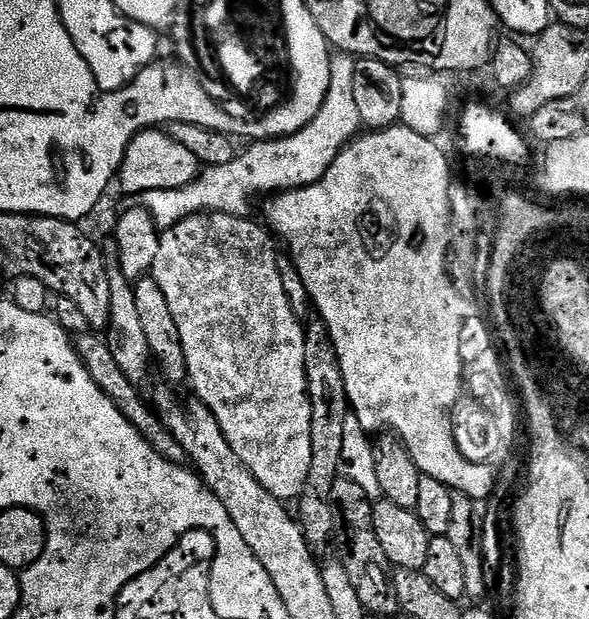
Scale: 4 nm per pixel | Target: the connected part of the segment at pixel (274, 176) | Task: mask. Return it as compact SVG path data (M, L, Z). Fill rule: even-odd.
M338 52L335 53L331 57L331 64L332 64L332 80L329 81L329 90L328 96L325 98L324 104L321 105L320 112L310 121L309 125L302 129L298 133L294 133L292 137L282 137L282 138L274 138L274 139L257 139L250 144L250 148L248 151L242 153L237 153L233 158L229 160L224 160L221 162L213 163L212 166L208 169L206 167L199 173L199 175L193 179L189 184L185 185L182 188L178 189L158 189L158 190L148 190L145 193L139 195L138 202L139 205L142 206L143 209L149 211L149 213L154 218L154 223L157 228L161 231L165 231L170 227L173 227L175 224L179 223L180 221L186 219L186 217L190 217L190 215L205 213L205 212L222 212L228 215L234 215L236 217L247 218L249 217L252 212L252 202L251 199L255 196L256 193L264 194L266 192L272 192L271 194L279 194L282 193L283 190L297 190L300 187L311 186L313 183L319 182L328 168L335 162L336 156L339 154L340 150L343 149L350 141L353 141L357 132L354 127L360 124L358 113L356 112L356 104L354 102L354 89L352 88L352 80L355 76L355 64L356 60L353 55L349 55L345 52Z

